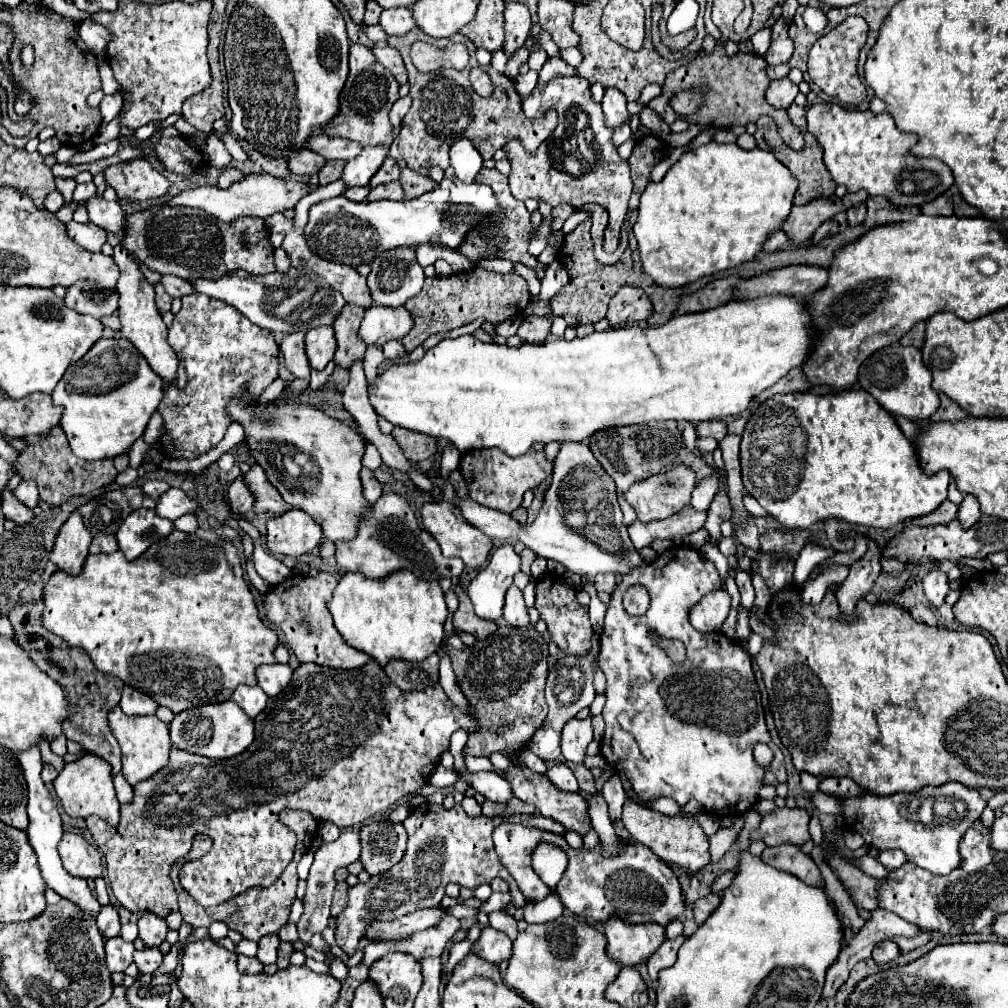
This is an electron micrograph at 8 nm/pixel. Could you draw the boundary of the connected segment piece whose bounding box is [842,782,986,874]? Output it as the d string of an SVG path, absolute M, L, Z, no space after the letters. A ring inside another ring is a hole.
M946 782L942 786L926 786L912 794L892 794L892 796L874 796L864 792L862 798L844 800L844 820L848 828L854 828L862 834L866 846L878 850L900 848L916 866L932 874L950 874L960 862L958 842L968 830L968 826L980 818L986 808L986 798L980 790L964 790L960 782ZM926 798L936 798L936 824L924 824L920 820L920 806Z

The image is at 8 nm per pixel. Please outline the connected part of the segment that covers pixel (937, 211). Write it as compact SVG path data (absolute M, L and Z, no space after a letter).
M946 192L946 194L938 196L936 200L924 204L920 208L920 212L922 214L928 214L928 216L952 216L954 210L952 210L952 202L950 202L950 194Z

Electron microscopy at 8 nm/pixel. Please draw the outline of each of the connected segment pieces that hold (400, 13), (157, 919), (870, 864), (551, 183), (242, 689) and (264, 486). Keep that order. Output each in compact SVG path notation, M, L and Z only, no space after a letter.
M390 8L382 12L380 26L388 36L404 36L416 26L416 22L408 8Z
M144 912L142 918L138 920L138 930L140 930L140 938L144 940L146 946L160 946L166 940L168 926L162 916Z
M864 856L864 858L860 858L860 860L856 860L856 864L862 868L862 872L866 872L866 874L870 874L872 878L878 878L878 880L886 880L888 876L890 876L890 870L888 868L884 868L876 858L872 858L872 856Z
M556 76L544 86L532 90L532 94L524 100L526 116L542 116L548 108L556 108L558 126L554 134L538 146L536 152L526 152L520 140L516 138L512 138L502 148L512 164L512 196L522 202L528 198L544 200L550 206L566 202L574 210L590 202L604 206L610 214L610 224L604 231L603 248L606 252L614 252L632 194L628 162L618 156L618 150L612 142L612 130L608 130L604 124L604 112L600 104L592 100L588 80L580 76Z
M238 686L238 688L234 690L232 700L234 700L250 718L256 718L256 716L266 708L268 696L266 696L258 686Z
M254 464L248 474L244 474L244 482L252 488L254 512L284 514L290 510L290 506L280 498L278 490L266 480L266 474L258 464Z

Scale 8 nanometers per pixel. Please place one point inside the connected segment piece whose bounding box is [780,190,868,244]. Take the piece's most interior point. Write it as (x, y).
(802, 222)

